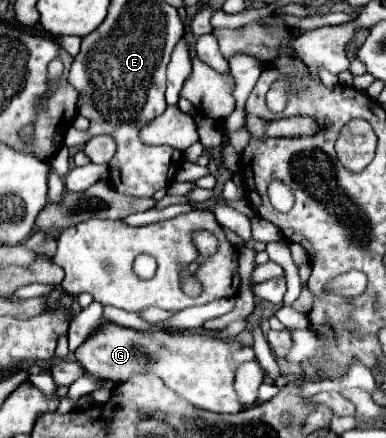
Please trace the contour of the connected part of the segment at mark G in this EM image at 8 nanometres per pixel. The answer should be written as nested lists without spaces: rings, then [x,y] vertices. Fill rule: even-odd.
[[[104,320],[102,330],[86,338],[86,342],[82,342],[74,354],[84,370],[98,380],[112,380],[122,384],[132,374],[154,372],[168,388],[176,390],[176,394],[192,406],[218,414],[244,409],[236,398],[234,374],[242,362],[254,360],[254,350],[236,340],[226,342],[208,334],[168,334],[168,330],[138,332],[108,320]]]

